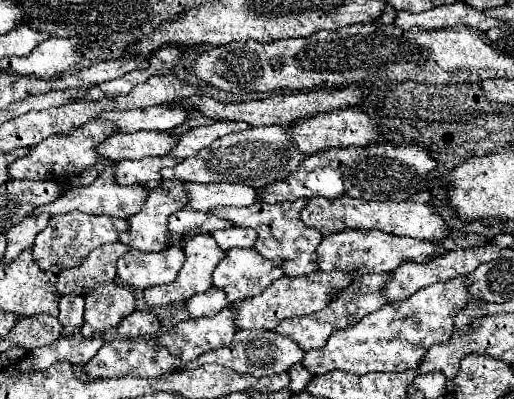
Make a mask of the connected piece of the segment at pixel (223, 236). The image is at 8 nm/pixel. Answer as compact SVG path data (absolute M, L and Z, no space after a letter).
M230 227L224 231L214 231L212 233L216 243L222 249L232 249L232 247L254 247L256 245L256 231L252 229L242 229L242 227Z

